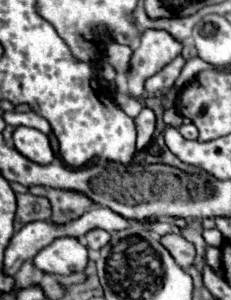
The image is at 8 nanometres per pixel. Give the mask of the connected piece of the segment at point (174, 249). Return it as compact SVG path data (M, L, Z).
M168 234L168 236L162 236L160 242L168 248L168 252L174 256L174 260L176 260L184 270L188 270L188 268L192 266L194 256L196 256L196 248L194 248L194 244L190 244L184 236L180 236L180 234Z

